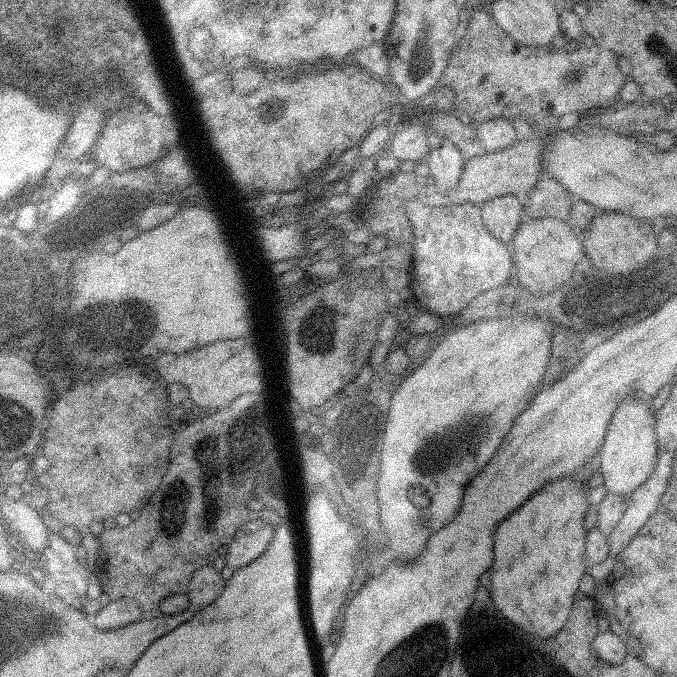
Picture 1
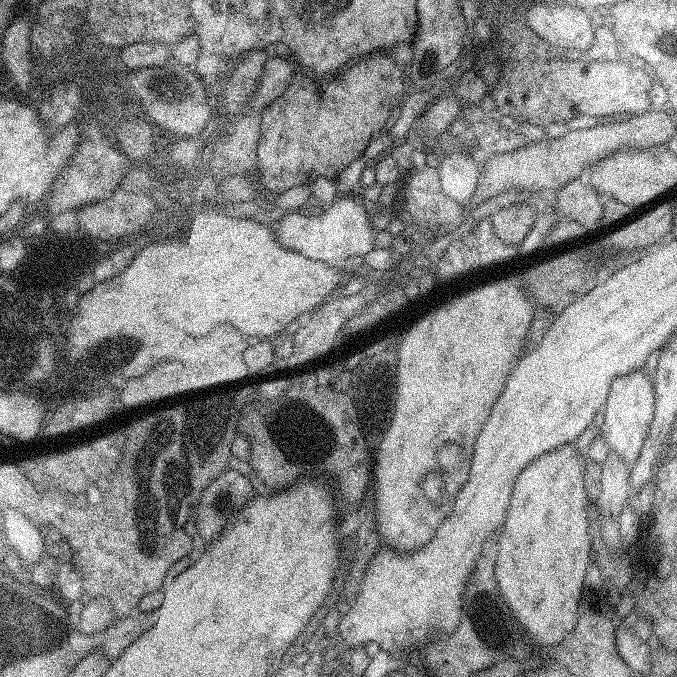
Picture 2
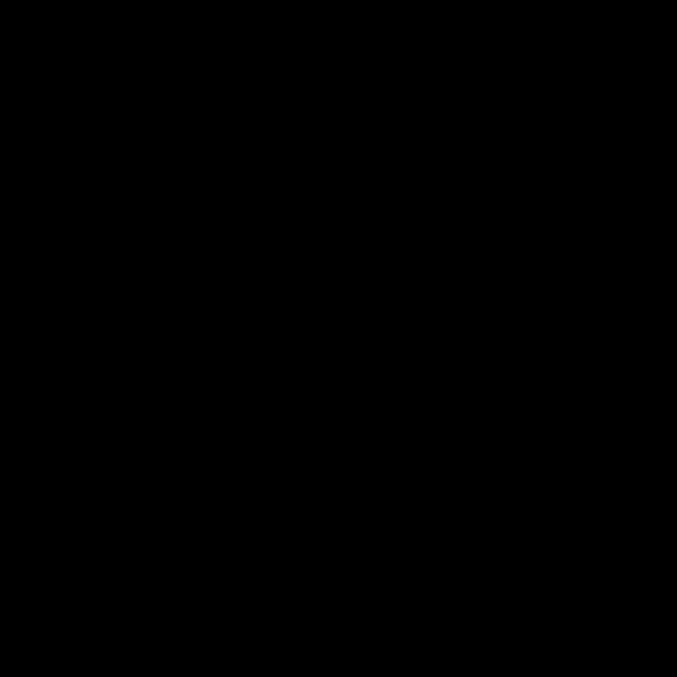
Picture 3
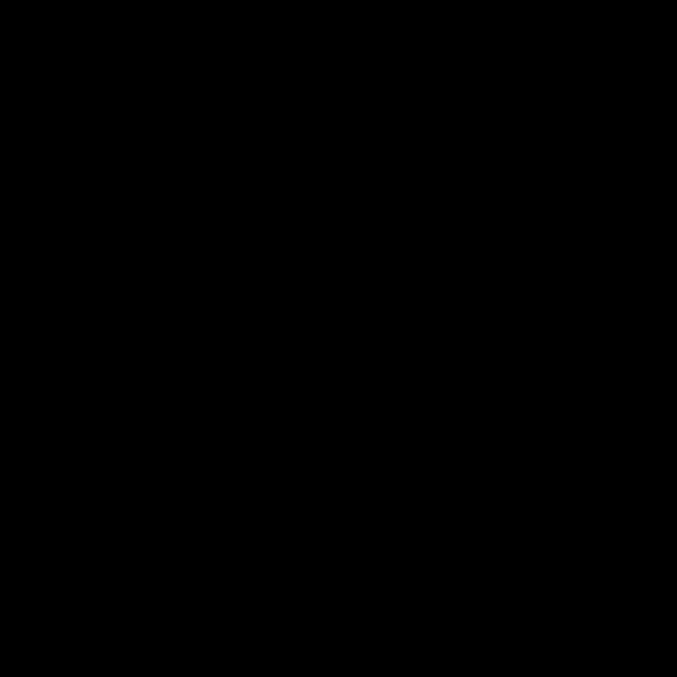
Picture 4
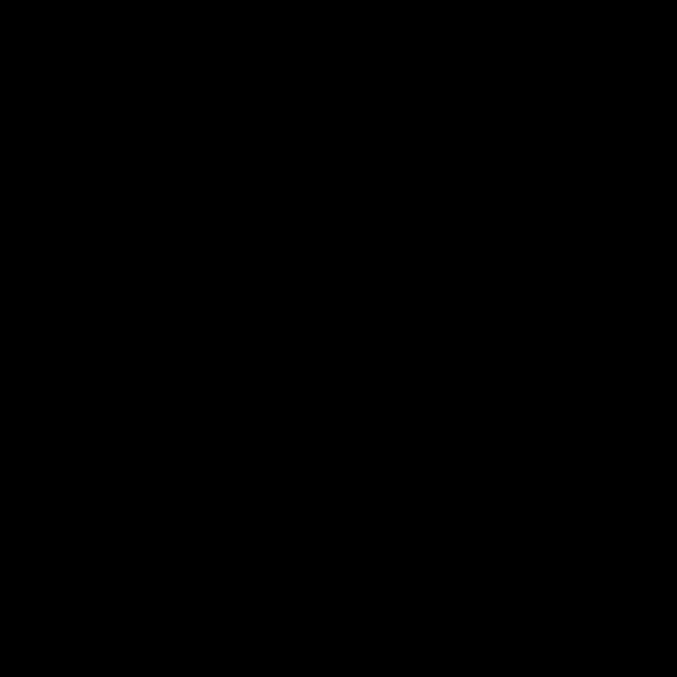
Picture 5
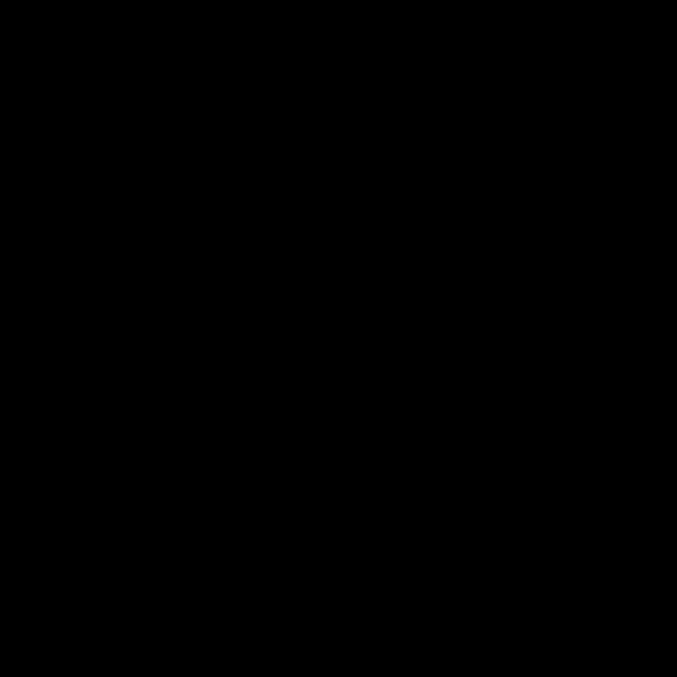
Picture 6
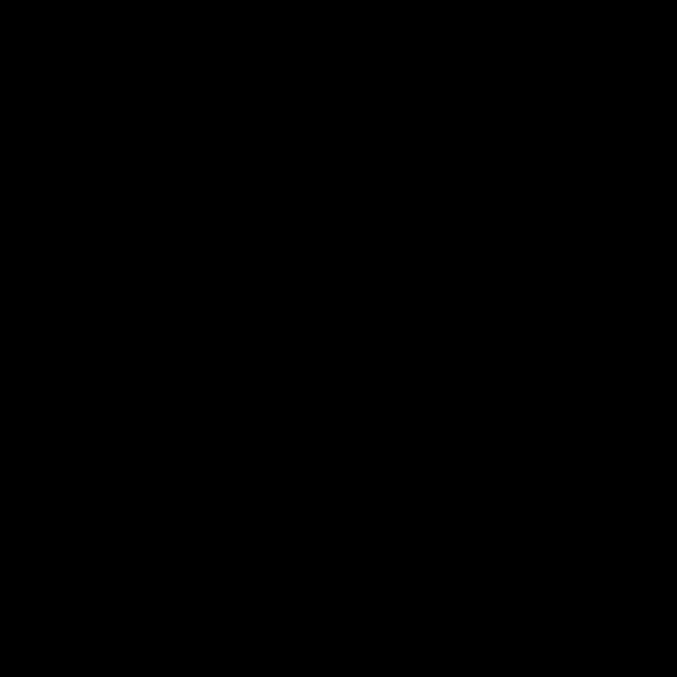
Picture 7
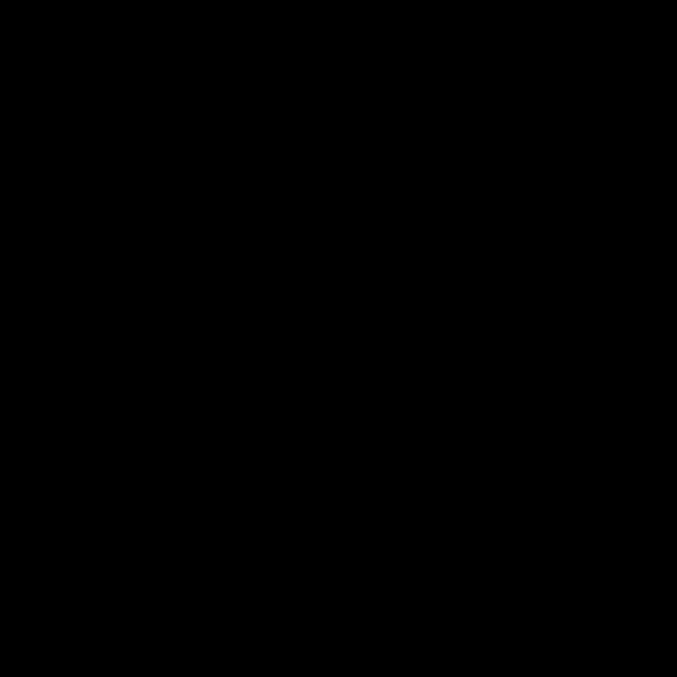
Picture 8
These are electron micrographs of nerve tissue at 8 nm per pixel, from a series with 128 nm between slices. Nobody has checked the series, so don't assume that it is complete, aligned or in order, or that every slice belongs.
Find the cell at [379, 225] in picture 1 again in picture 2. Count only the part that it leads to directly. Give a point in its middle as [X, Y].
[550, 164]

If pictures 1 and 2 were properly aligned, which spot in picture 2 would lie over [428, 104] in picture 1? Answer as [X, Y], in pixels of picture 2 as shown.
[448, 98]

